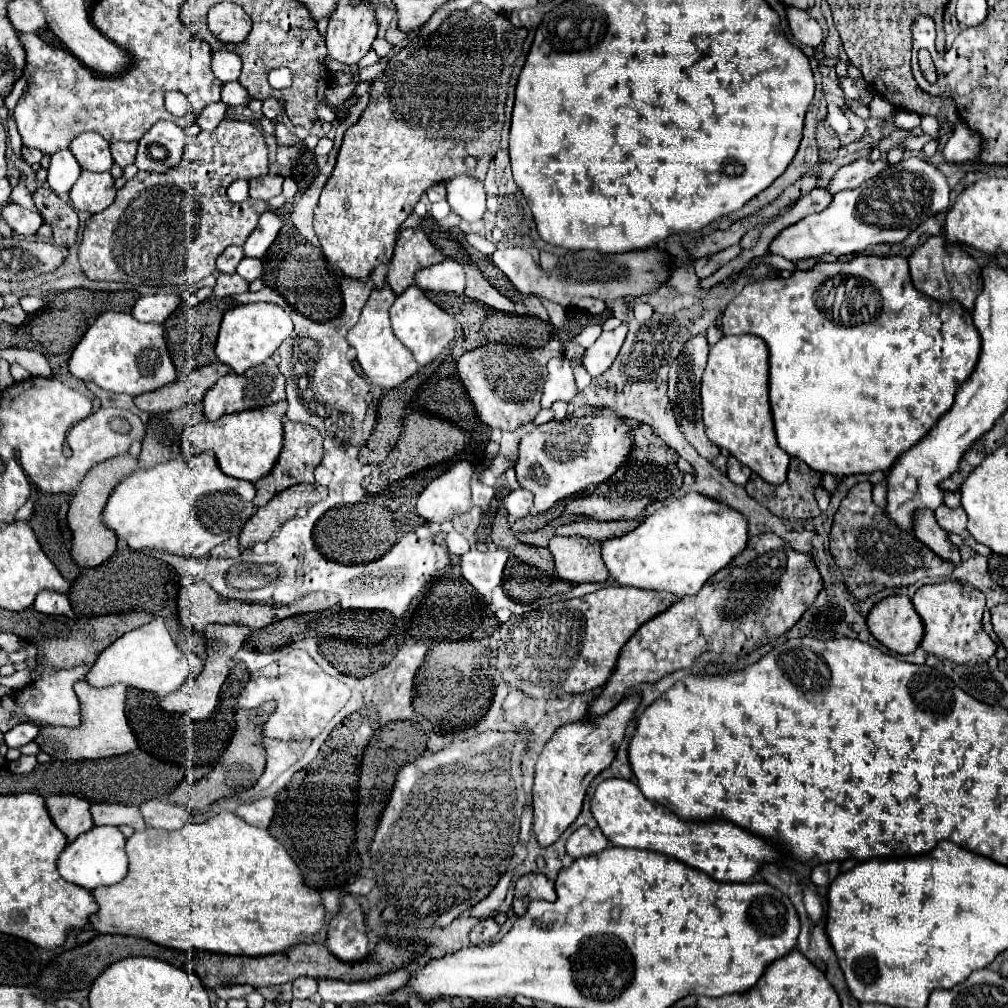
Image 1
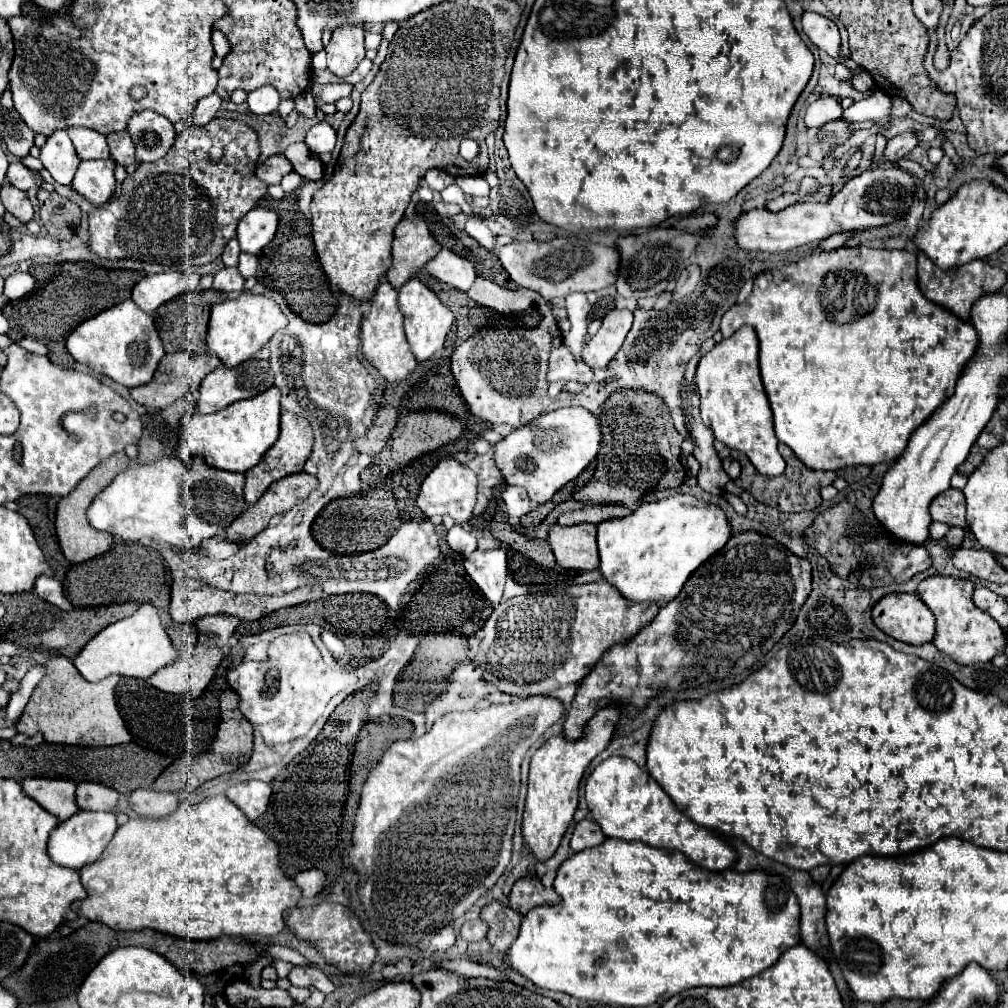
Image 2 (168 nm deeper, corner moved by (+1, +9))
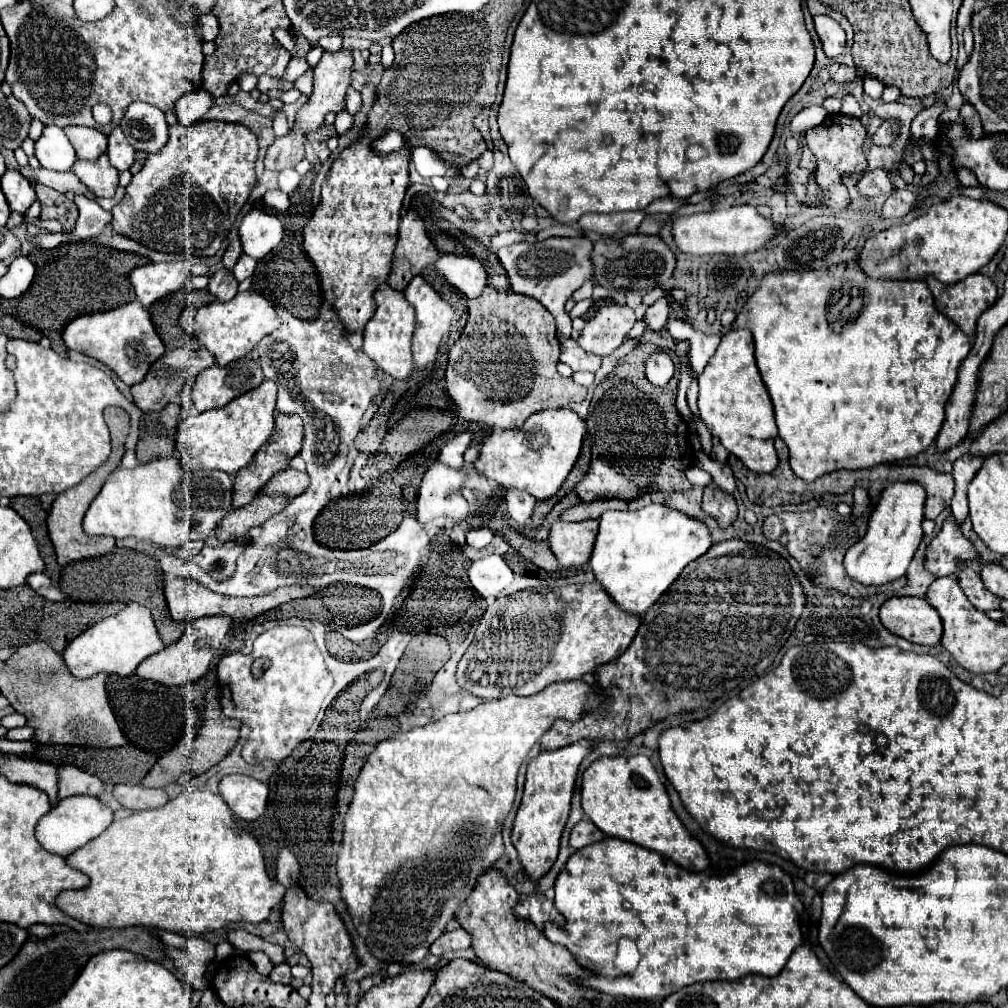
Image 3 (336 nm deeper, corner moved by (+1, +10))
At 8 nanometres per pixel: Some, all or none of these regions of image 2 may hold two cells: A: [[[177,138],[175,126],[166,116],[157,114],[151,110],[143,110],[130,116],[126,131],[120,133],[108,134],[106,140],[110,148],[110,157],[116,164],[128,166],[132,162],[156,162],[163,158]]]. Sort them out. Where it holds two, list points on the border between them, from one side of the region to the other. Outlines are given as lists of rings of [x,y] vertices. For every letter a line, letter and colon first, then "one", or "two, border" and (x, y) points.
A: two, border (126, 130), (134, 146), (136, 160)

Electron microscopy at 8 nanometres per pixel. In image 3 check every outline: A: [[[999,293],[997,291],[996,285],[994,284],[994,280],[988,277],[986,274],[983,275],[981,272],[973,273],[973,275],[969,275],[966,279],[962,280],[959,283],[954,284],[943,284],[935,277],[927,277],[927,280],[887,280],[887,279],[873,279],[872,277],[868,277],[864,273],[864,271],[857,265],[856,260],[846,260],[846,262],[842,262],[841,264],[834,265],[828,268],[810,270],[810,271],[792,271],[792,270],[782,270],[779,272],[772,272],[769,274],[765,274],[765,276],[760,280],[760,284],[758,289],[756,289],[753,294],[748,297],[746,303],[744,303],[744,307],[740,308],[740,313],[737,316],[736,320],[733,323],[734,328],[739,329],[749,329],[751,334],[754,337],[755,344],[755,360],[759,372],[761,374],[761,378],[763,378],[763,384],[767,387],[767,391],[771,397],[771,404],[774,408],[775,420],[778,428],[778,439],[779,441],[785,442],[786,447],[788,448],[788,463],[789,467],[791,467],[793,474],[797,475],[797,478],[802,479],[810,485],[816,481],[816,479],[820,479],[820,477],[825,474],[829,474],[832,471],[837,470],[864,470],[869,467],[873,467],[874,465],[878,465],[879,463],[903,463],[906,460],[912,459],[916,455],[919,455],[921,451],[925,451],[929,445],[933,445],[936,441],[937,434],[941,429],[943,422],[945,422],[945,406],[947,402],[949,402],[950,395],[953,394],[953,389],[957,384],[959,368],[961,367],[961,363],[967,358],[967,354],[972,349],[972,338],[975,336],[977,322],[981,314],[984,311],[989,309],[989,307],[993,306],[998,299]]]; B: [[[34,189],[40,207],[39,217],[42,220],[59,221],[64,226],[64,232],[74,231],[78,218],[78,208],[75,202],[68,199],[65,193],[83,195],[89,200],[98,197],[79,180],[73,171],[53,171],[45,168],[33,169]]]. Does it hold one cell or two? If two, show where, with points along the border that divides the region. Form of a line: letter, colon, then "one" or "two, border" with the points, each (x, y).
A: two, border (926, 280), (925, 283), (932, 294), (934, 306), (948, 316), (971, 338)
B: two, border (34, 184), (41, 183), (64, 194)

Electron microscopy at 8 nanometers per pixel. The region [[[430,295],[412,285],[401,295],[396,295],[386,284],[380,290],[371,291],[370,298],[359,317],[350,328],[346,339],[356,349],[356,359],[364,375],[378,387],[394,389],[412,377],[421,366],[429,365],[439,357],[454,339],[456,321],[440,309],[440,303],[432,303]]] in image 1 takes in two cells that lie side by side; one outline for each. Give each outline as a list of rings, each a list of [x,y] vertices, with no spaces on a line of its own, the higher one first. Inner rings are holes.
[[[388,284],[380,290],[371,291],[370,298],[366,302],[359,320],[350,328],[346,337],[348,344],[356,349],[356,359],[360,363],[364,375],[374,385],[384,387],[384,389],[394,389],[394,387],[402,385],[420,368],[409,349],[393,333],[389,309],[396,300],[396,296]]]
[[[412,285],[401,295],[396,296],[396,300],[389,309],[394,335],[409,349],[419,367],[429,365],[445,348],[449,347],[448,344],[454,339],[454,329],[456,329],[456,321],[452,314],[448,315],[446,310],[442,311],[440,303],[437,302],[434,305],[428,297],[430,297],[428,293]]]

